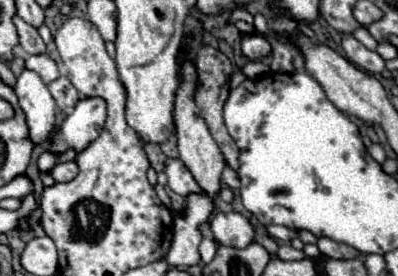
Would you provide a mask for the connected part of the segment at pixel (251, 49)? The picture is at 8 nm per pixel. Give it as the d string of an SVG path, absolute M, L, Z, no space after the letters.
M246 36L246 38L242 38L242 52L246 58L258 60L258 58L270 56L272 46L264 36Z

